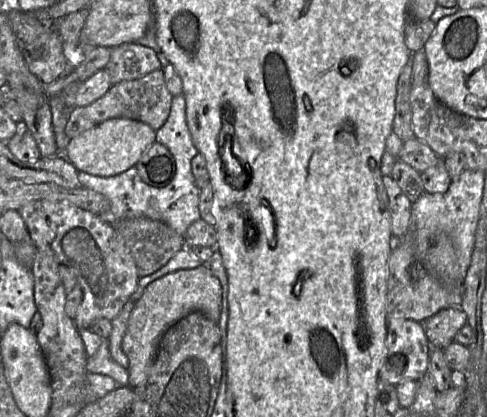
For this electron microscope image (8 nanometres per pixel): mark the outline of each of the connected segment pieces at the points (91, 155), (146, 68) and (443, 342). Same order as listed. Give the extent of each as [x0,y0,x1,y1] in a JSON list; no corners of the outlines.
[[66,119,156,177],[104,43,162,85],[419,308,467,349]]

